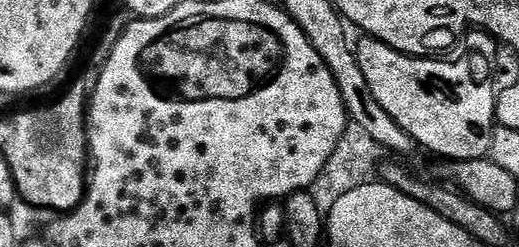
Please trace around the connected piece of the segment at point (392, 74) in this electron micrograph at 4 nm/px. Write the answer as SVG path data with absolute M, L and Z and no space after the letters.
M366 35L358 38L354 46L355 58L361 67L361 75L369 82L373 99L389 111L389 115L403 130L414 139L416 146L428 149L439 157L451 161L472 161L478 157L486 158L490 151L491 133L497 125L497 118L491 113L491 85L487 85L487 65L485 55L474 57L471 65L427 65L427 61L407 61L391 53L393 47L381 43L375 37Z

